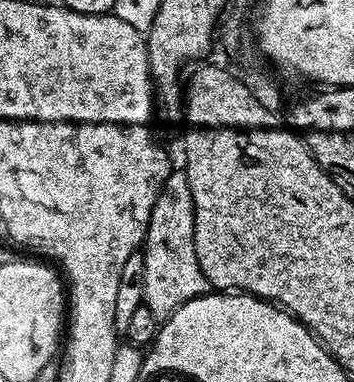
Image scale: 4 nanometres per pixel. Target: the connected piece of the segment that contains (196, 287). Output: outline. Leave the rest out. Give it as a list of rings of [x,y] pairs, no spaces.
[[[172,170],[161,185],[157,201],[151,210],[147,236],[143,239],[141,252],[145,263],[145,291],[142,306],[149,308],[153,317],[166,321],[181,305],[212,290],[211,282],[197,265],[197,249],[193,241],[195,206],[189,189],[186,170]]]

